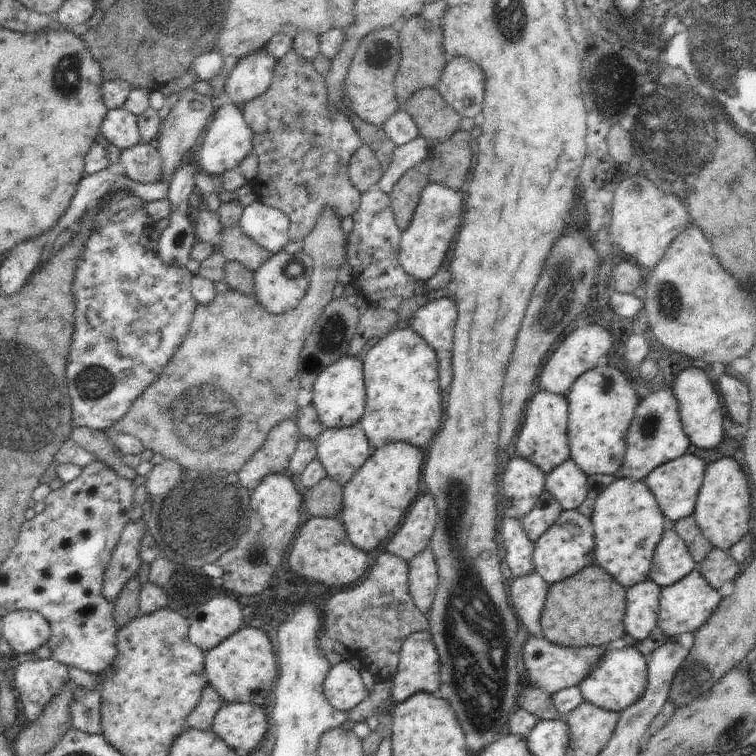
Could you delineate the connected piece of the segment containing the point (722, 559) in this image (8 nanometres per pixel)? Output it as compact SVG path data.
M714 547L701 563L696 564L696 570L700 571L706 582L717 591L738 576L738 568L740 565L730 553L718 547Z

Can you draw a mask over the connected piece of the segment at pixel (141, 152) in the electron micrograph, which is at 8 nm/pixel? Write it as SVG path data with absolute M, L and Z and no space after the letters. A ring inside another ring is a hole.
M139 143L121 150L119 160L125 175L130 179L142 184L161 182L162 158L158 148L154 148L152 144Z

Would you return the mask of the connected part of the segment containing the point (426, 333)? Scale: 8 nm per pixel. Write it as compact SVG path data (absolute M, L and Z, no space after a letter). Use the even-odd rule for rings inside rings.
M450 298L431 300L414 314L412 330L419 334L435 351L440 362L440 386L448 388L452 382L452 336L456 326L456 304Z

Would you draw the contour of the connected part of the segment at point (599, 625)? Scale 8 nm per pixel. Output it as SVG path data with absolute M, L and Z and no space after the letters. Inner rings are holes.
M597 564L588 565L574 576L554 583L548 591L539 621L544 638L565 648L604 648L626 635L624 616L627 588Z

